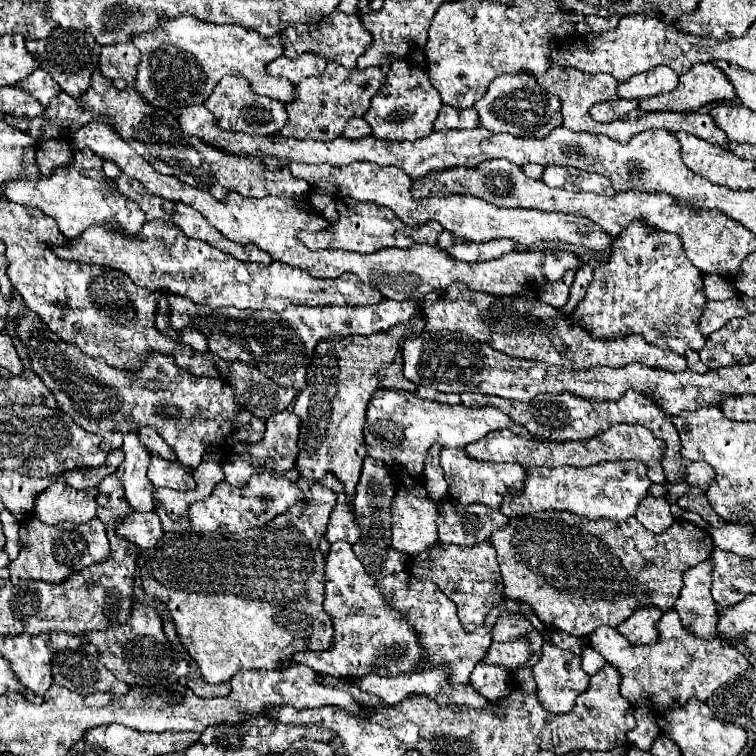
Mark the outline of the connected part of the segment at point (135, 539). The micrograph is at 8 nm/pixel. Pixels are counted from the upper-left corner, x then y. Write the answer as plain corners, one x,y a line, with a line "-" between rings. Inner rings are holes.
132,512
124,516
120,524
116,524
116,536
124,540
132,540
132,544
140,548
152,548
156,542
162,538
162,528
160,528
160,518
156,512
140,514

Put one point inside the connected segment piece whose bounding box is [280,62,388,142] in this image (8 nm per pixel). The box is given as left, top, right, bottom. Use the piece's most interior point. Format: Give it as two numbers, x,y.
324,104

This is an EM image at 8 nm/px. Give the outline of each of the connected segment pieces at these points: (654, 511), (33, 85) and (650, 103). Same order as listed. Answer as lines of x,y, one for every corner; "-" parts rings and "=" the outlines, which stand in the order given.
654,496
652,500
646,500
644,504
640,504
636,518
646,530
654,534
662,534
674,522
670,506
664,504
664,498
654,498
=
40,68
32,76
28,76
28,80
22,80
16,86
24,88
26,92
30,92
44,106
48,106
50,98
54,98
54,96
60,94
60,86
52,80
52,76
48,76
48,72
40,70
=
712,62
696,66
690,74
680,76
680,84
674,92
658,94
646,100
640,100
640,110
672,110
672,112
684,112
684,110
698,110
708,102
714,100
726,100
736,98
736,90
732,82
726,78
726,74
714,66

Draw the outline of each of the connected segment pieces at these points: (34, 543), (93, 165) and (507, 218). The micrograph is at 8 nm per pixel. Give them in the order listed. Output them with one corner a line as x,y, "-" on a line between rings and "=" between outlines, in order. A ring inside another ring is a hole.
28,516
20,524
20,542
28,544
22,548
18,558
8,564
10,576
18,574
20,580
44,580
52,584
60,584
72,576
72,572
80,572
90,564
100,564
110,556
110,544
106,538
106,526
102,520
92,520
88,524
88,532
84,532
84,524
44,524
36,516
=
88,148
84,152
74,151
72,164
56,170
50,178
40,178
36,184
26,180
12,180
12,184
4,184
4,194
8,200
20,206
40,208
46,216
58,222
60,232
70,240
78,238
86,228
94,224
118,230
128,238
138,238
146,222
144,214
140,208
136,208
136,204
132,204
132,200
116,196
114,182
110,178
106,182
104,178
100,156
=
292,162
290,172
296,178
306,180
312,188
326,188
342,198
350,196
358,202
374,202
378,206
386,206
404,224
416,226
416,224
426,224
436,220
442,224
444,230
474,242
508,238
524,248
532,248
538,242
568,242
568,244
578,244
596,254
612,252
614,238
608,232
604,232
598,224
594,224
590,218
584,218
584,216
570,216
562,212
532,212
532,210
516,210
516,208
498,208
494,204
488,204
470,196
446,196
444,200
440,198
412,200
412,194
410,194
412,180
402,168
396,168
396,166
356,162
344,168
336,168
330,164
316,166
316,164

